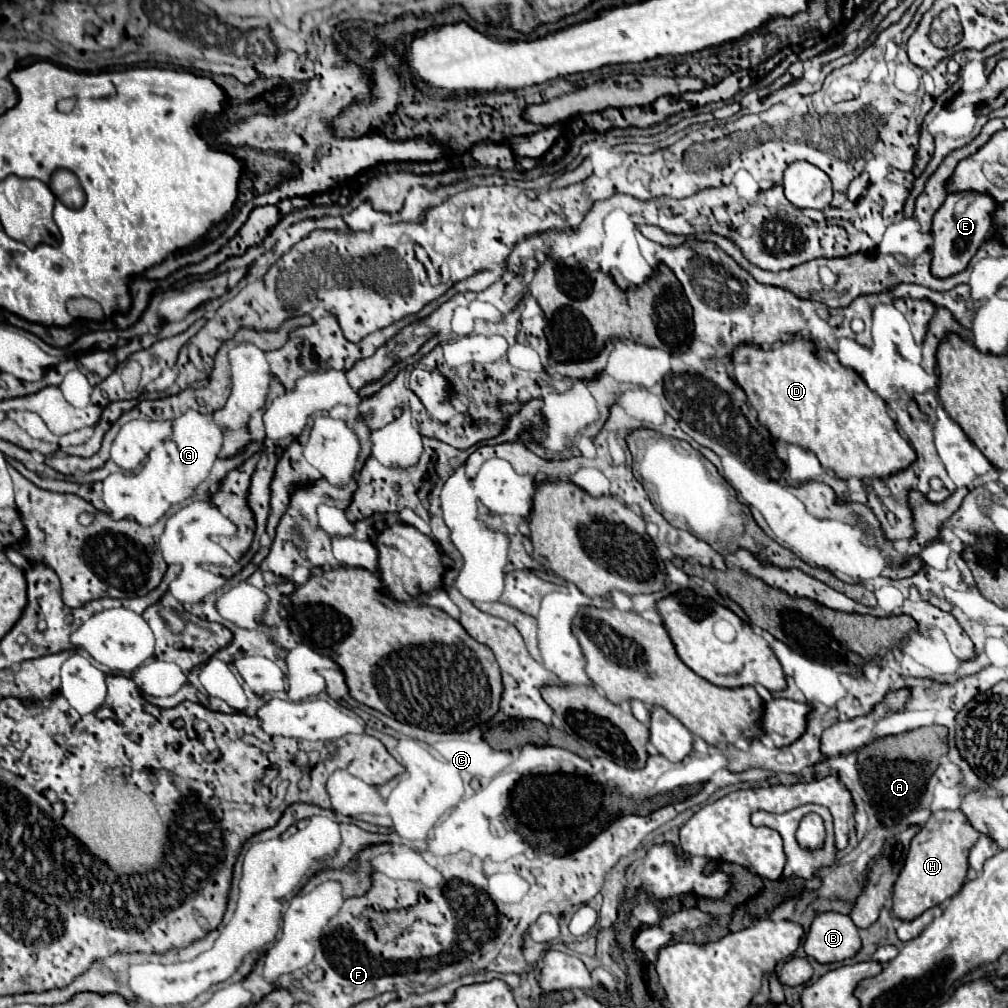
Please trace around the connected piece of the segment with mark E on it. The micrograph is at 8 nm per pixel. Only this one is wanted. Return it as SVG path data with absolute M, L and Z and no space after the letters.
M959 193L959 195L947 195L945 203L937 209L933 215L931 225L931 275L937 279L951 277L955 273L961 273L969 259L975 255L975 251L987 241L991 233L991 211L997 207L993 199L987 199L987 195L975 195L975 193Z

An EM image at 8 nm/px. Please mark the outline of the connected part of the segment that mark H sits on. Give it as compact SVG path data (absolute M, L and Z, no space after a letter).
M937 811L913 837L907 861L893 885L893 915L903 921L917 919L923 911L947 901L963 887L967 877L969 849L981 835L967 823L961 811Z

